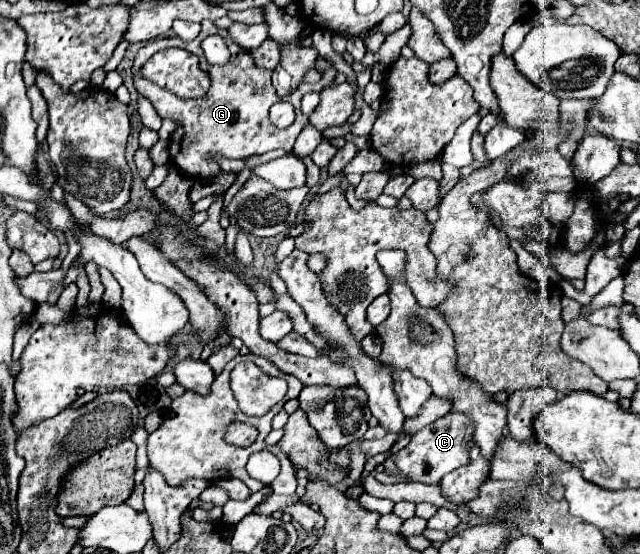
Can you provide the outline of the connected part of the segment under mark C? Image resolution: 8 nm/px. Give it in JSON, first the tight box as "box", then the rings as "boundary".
{"box":[395,412,473,484],"boundary":[[[449,412],[447,416],[415,432],[411,436],[411,442],[401,452],[397,452],[395,464],[399,468],[399,474],[409,478],[411,482],[439,484],[445,474],[469,464],[469,442],[471,440],[473,440],[471,420],[467,420],[467,416],[459,416],[459,412]]]}

